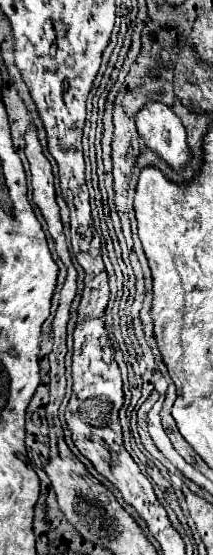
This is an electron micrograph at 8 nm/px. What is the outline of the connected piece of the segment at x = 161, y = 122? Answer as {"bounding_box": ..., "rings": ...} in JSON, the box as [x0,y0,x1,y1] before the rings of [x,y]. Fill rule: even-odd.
{"bounding_box":[135,102,191,170],"rings":[[[149,102],[137,112],[135,122],[147,146],[159,152],[169,166],[181,170],[189,162],[191,150],[187,146],[187,132],[169,106]]]}

